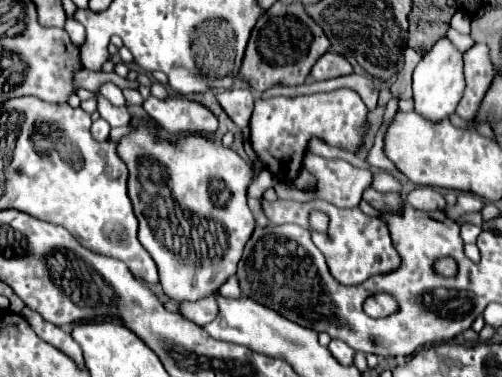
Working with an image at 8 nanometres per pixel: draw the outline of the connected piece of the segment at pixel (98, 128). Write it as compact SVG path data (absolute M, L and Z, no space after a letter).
M98 119L92 123L91 134L98 142L106 141L110 131L111 127L104 119Z

